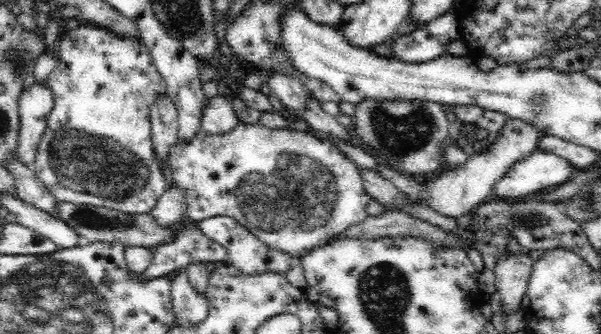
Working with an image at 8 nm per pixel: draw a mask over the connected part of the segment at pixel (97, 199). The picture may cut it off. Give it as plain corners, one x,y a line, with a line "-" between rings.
75,29
59,45
56,66
41,84
49,86
55,105
37,147
33,170
58,202
91,204
125,213
149,213
168,183
151,142
150,105
166,92
166,81
148,48
139,40
119,39
99,29

